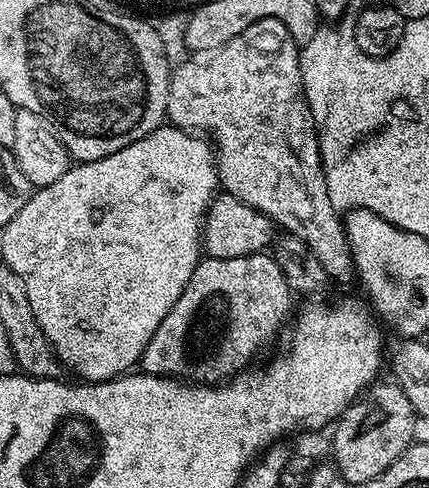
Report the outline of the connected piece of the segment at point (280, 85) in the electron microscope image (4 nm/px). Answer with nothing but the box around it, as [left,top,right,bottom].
[166,19,352,280]

